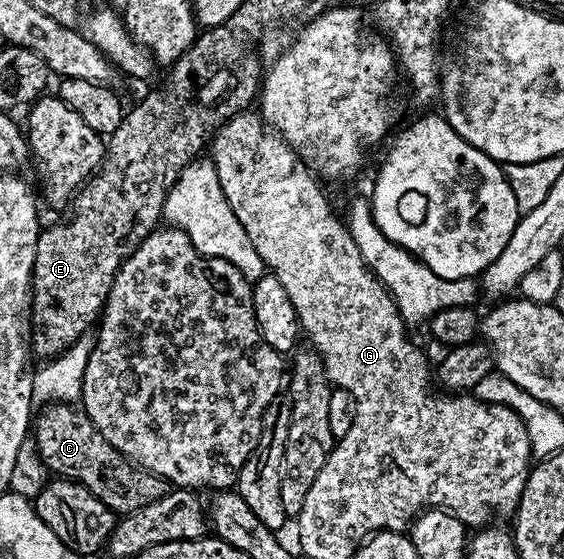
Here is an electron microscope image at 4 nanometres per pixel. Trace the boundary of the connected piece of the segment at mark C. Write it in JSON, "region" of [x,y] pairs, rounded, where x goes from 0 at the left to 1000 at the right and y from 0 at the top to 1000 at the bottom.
{"region":[[[90,721],[66,737],[57,757],[57,792],[83,844],[98,852],[147,864],[161,882],[177,889],[211,923],[227,921],[270,896],[284,896],[298,877],[294,859],[271,850],[245,830],[230,826],[163,760],[144,726],[122,721]]]}

